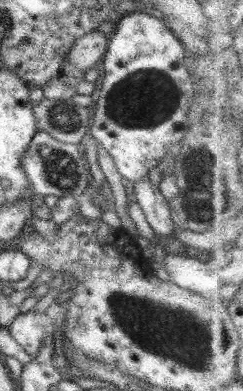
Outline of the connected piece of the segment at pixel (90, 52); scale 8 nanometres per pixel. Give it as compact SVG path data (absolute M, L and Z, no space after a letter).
M97 29L81 35L79 39L73 42L71 48L69 48L69 63L75 65L81 71L91 69L106 53L108 37Z

